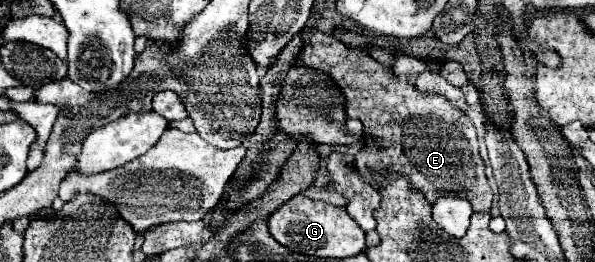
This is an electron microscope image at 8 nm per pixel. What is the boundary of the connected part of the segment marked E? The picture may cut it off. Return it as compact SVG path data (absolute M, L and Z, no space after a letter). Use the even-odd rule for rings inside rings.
M320 30L304 34L296 60L328 74L346 98L348 118L358 118L364 124L368 140L354 160L360 172L394 170L406 174L412 188L424 194L430 204L438 196L460 196L468 198L476 212L490 210L492 190L478 154L476 128L462 110L454 108L440 94L420 92L412 80L400 80L390 66L376 62L368 52L352 50Z

